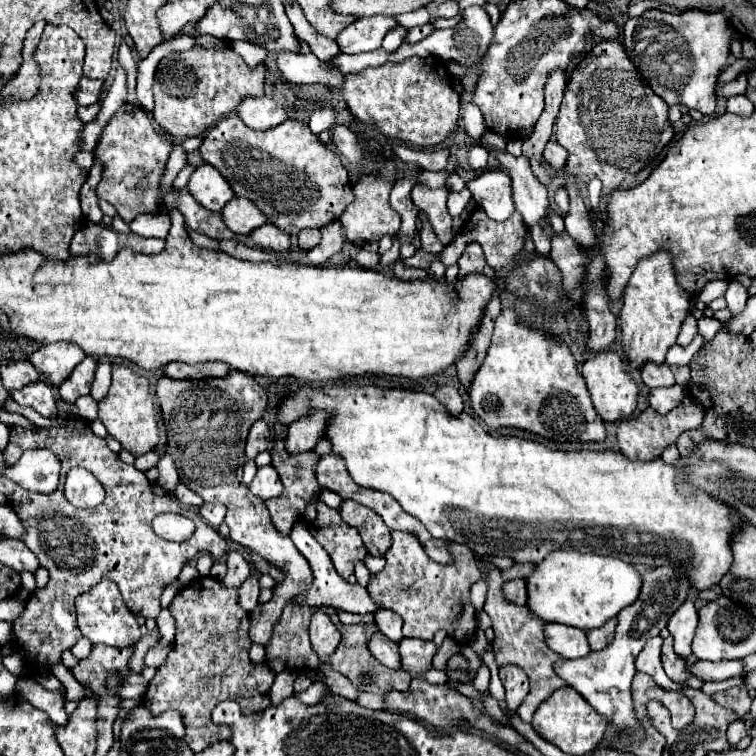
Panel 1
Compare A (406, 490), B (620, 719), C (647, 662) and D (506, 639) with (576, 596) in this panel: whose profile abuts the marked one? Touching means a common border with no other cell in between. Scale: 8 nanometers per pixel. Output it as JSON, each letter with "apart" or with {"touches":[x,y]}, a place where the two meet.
{"A":{"touches":[614,556]},"B":{"touches":[637,596]},"C":"apart","D":{"touches":[536,613]}}

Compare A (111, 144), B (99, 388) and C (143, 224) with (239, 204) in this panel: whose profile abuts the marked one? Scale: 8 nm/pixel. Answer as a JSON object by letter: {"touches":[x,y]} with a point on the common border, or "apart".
{"A":{"touches":[227,226]},"B":"apart","C":"apart"}

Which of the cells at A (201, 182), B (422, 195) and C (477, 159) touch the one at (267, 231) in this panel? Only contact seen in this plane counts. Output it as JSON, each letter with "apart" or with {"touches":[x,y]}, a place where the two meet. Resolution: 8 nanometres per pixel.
{"A":"apart","B":"apart","C":"apart"}

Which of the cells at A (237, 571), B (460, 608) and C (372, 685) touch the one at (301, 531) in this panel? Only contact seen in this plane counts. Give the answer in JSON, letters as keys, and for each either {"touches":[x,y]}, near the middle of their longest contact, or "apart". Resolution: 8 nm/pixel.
{"A":"apart","B":{"touches":[372,597]},"C":{"touches":[331,607]}}

